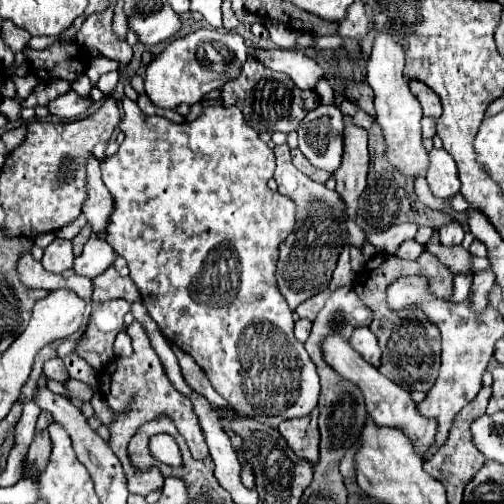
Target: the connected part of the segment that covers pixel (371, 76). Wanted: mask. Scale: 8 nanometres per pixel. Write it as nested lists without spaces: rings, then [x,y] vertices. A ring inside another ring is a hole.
[[[381,33],[375,37],[373,51],[367,63],[367,83],[375,91],[375,115],[377,123],[383,129],[383,137],[387,143],[387,159],[389,163],[403,171],[409,179],[427,171],[427,151],[421,145],[421,107],[415,95],[409,91],[409,79],[403,75],[405,67],[405,49],[403,45],[389,33]]]

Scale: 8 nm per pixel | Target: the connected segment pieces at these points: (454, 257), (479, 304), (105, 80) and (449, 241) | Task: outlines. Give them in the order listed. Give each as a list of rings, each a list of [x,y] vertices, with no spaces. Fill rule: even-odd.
[[[437,235],[427,243],[427,251],[433,253],[451,273],[471,273],[471,253],[463,247],[445,247]]]
[[[493,269],[479,271],[479,273],[473,275],[469,301],[471,301],[471,309],[473,309],[475,313],[481,313],[481,311],[487,307],[487,297],[489,297],[489,291],[491,291],[493,283],[495,283],[495,273],[493,273]]]
[[[109,71],[109,73],[105,73],[105,75],[101,75],[101,79],[99,79],[99,89],[103,89],[103,93],[105,95],[111,95],[113,93],[113,89],[115,89],[115,85],[117,85],[117,81],[119,81],[119,73],[117,71]]]
[[[457,221],[449,223],[449,225],[443,225],[439,229],[439,237],[441,237],[441,241],[445,245],[461,245],[463,235],[465,235],[465,231],[463,231],[463,227]]]

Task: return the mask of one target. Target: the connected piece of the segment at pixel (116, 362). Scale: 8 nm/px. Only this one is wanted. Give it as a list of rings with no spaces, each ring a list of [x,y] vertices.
[[[133,321],[127,327],[127,335],[133,341],[133,355],[131,357],[117,357],[113,359],[103,371],[101,371],[101,383],[99,383],[99,391],[103,395],[103,399],[109,403],[111,409],[115,411],[123,411],[127,405],[131,407],[129,413],[119,415],[117,421],[109,427],[111,431],[111,449],[115,451],[115,455],[121,459],[123,469],[127,473],[127,481],[129,481],[129,491],[131,493],[139,493],[139,495],[147,495],[153,489],[159,489],[163,485],[163,475],[157,467],[149,467],[149,469],[135,469],[131,467],[131,459],[127,459],[127,445],[131,441],[131,437],[137,433],[137,429],[147,423],[157,419],[159,415],[167,415],[173,419],[177,431],[185,437],[189,451],[193,453],[193,459],[205,459],[209,455],[199,421],[195,417],[195,411],[191,407],[191,401],[185,395],[179,395],[179,391],[171,385],[171,381],[165,377],[163,373],[163,365],[155,353],[155,349],[151,347],[151,341],[145,333],[145,329]]]

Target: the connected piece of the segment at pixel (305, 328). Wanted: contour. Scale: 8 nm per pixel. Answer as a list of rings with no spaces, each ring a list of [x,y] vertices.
[[[297,319],[297,321],[295,321],[295,337],[297,337],[301,343],[307,341],[309,331],[311,331],[311,321],[309,321],[309,319]]]

